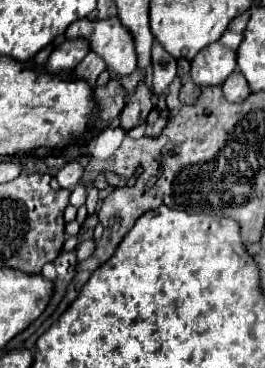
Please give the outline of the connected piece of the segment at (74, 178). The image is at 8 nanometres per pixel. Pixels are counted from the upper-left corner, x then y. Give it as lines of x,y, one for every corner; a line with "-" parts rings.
73,160
69,164
65,164
59,172
57,172
57,182
61,184
61,188
73,188
79,184
81,176
83,176
83,164
79,160

